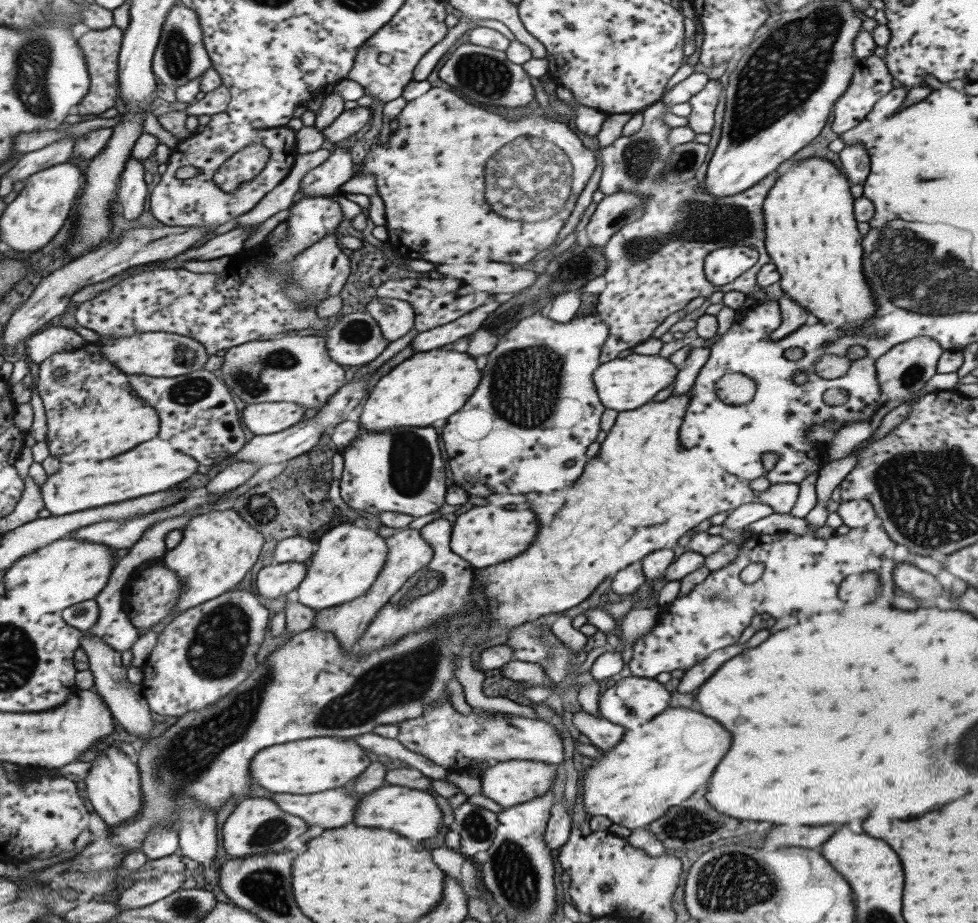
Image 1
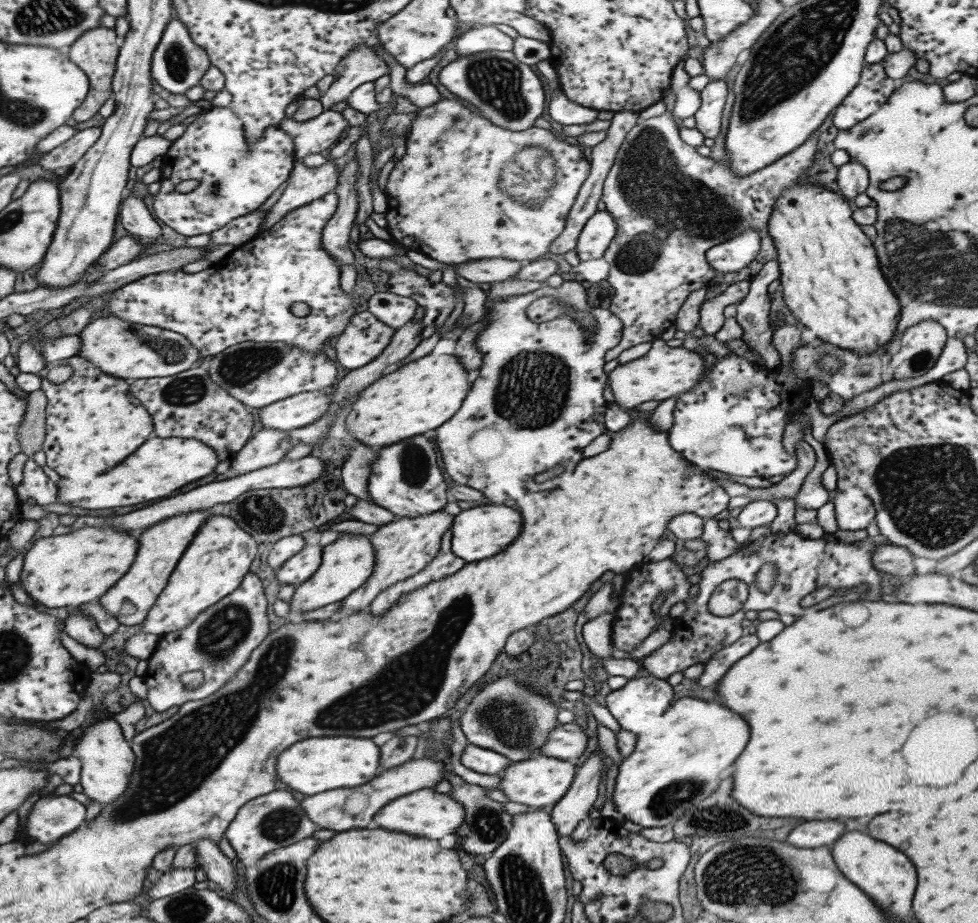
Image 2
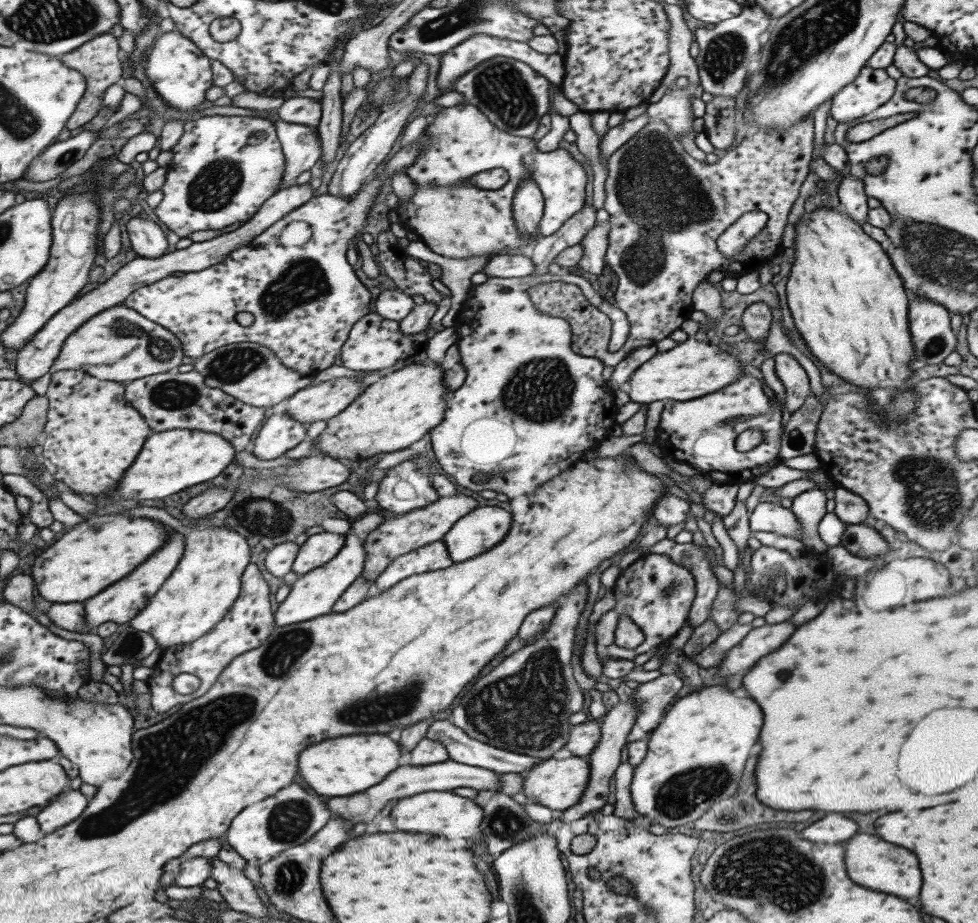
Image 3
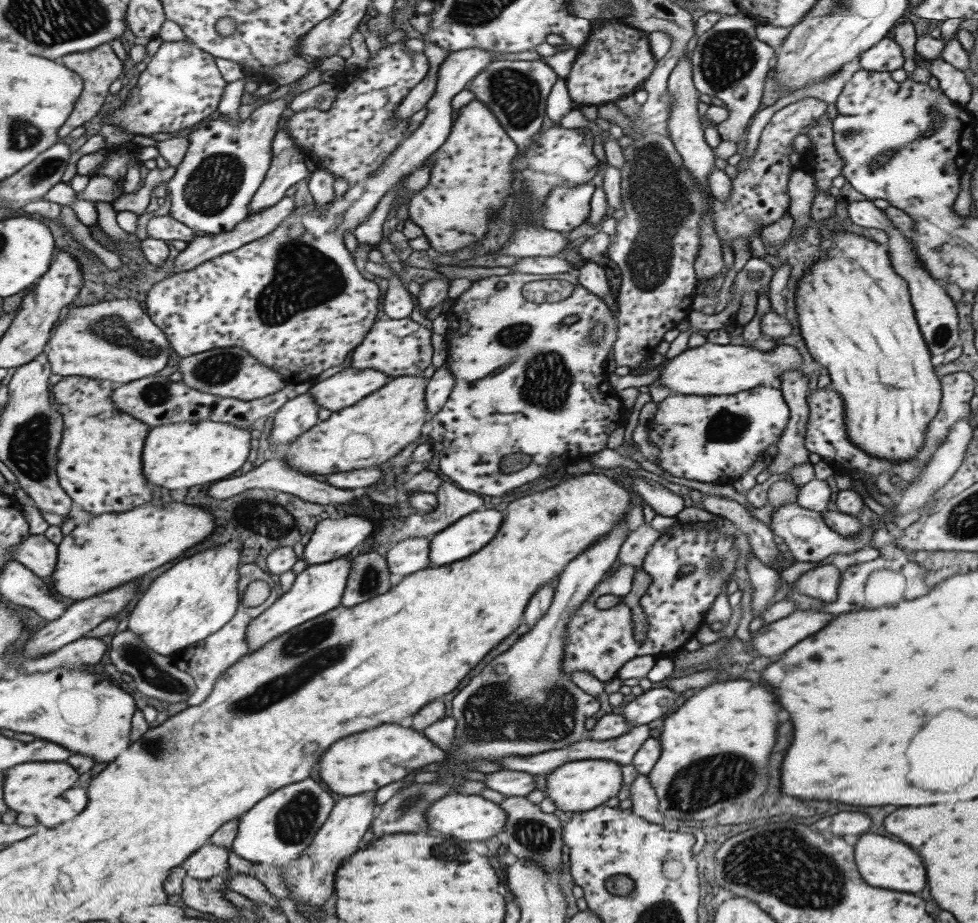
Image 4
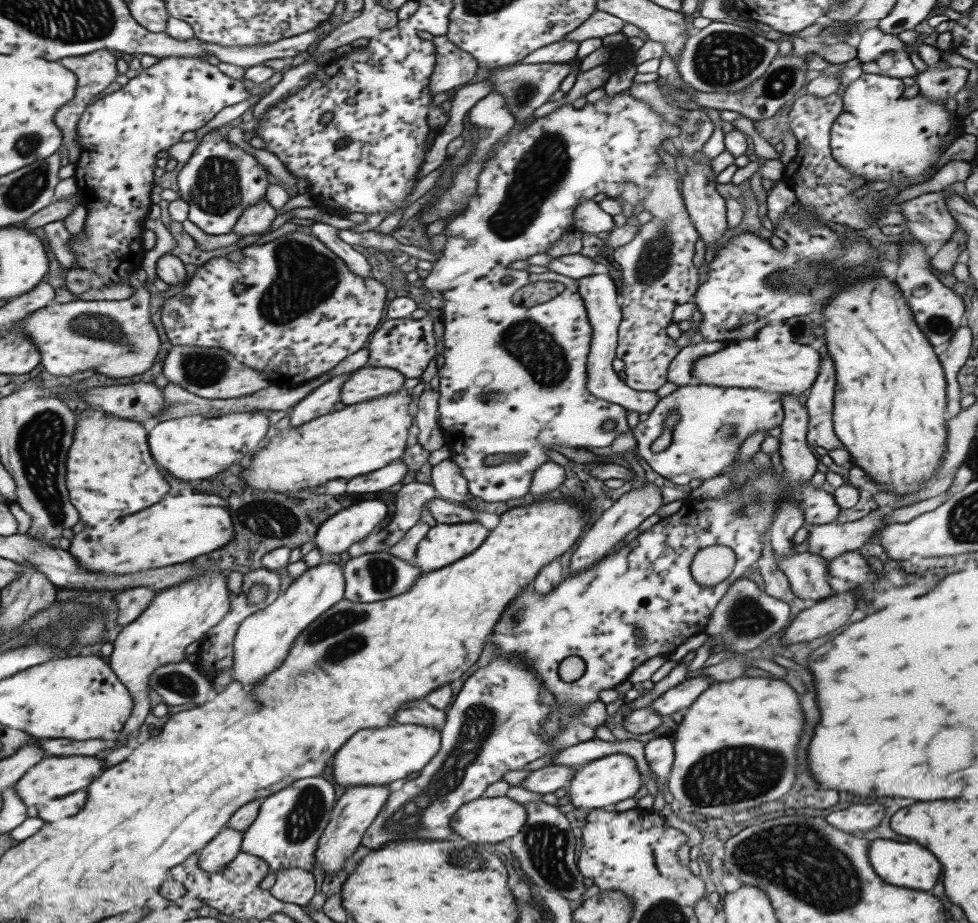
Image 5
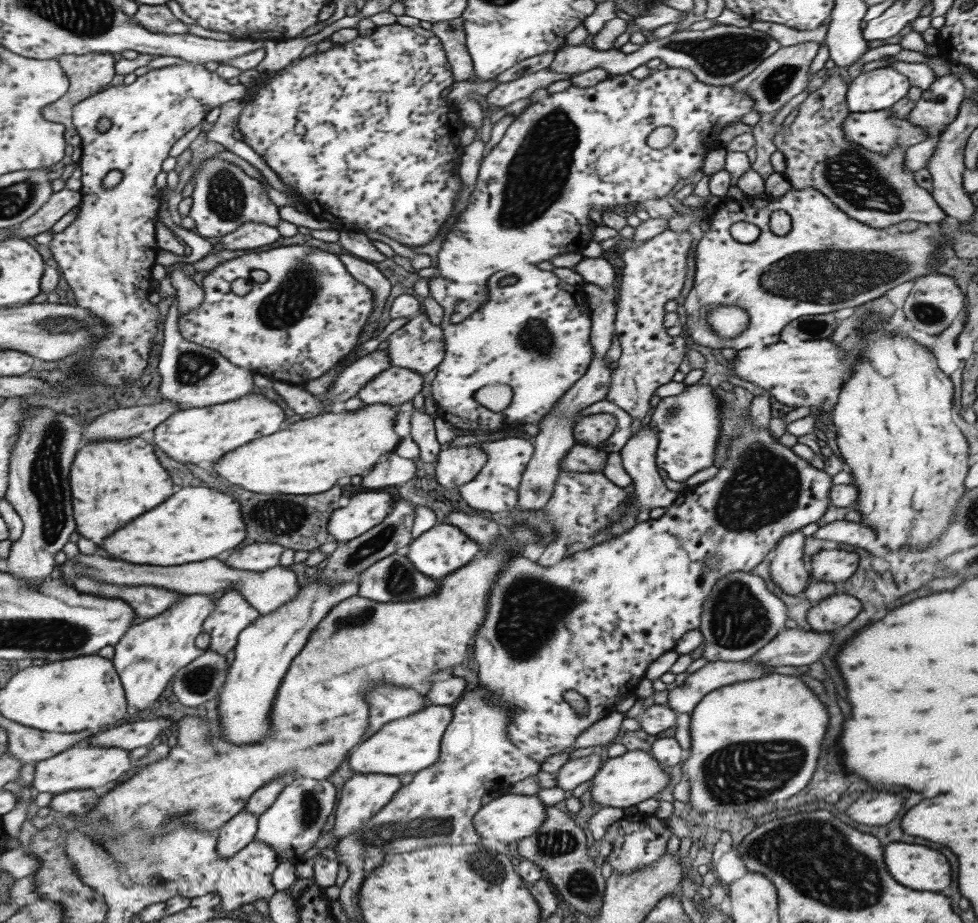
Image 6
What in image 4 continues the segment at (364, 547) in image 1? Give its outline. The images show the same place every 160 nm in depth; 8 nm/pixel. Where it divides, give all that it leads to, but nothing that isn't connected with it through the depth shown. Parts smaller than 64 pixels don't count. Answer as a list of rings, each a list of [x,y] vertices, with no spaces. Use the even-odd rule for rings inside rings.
[[[354,553],[336,558],[329,562],[308,565],[300,574],[295,576],[291,587],[279,596],[262,614],[259,614],[253,621],[249,621],[245,633],[248,653],[263,648],[273,638],[279,638],[281,634],[299,626],[303,622],[327,613],[329,610],[340,606],[340,598],[345,589],[345,582],[352,563]]]

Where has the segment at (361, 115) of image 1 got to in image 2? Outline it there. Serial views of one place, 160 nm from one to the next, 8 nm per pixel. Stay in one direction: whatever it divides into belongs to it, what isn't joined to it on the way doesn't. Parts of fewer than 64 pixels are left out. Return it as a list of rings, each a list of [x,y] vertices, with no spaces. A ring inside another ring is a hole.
[[[325,109],[305,122],[296,122],[285,117],[276,127],[291,138],[294,160],[303,160],[307,154],[319,154],[321,150],[329,148],[339,139],[347,125],[339,112]]]

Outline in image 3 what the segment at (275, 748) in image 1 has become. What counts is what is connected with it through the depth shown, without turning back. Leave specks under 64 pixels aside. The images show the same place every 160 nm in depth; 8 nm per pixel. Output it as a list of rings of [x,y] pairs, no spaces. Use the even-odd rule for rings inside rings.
[[[387,733],[331,738],[315,746],[307,746],[307,750],[299,754],[297,776],[301,776],[303,782],[324,799],[349,796],[383,780],[389,772],[397,768],[399,755],[401,755],[400,746],[391,740]]]

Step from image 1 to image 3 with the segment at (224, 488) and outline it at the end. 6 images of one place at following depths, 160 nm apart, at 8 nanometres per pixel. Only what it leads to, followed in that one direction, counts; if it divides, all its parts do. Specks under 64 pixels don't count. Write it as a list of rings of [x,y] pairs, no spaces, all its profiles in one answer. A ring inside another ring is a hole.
[[[286,412],[271,415],[255,432],[252,455],[259,460],[279,458],[306,439],[306,430],[302,422],[293,420]]]

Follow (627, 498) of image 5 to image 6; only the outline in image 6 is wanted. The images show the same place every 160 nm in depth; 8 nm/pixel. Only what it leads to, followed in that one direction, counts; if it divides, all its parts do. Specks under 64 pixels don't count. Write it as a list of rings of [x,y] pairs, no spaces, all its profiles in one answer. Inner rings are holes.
[[[645,424],[641,427],[635,435],[631,435],[631,438],[627,440],[625,446],[622,446],[618,450],[621,458],[621,464],[623,470],[631,478],[631,486],[633,486],[633,492],[630,493],[630,508],[637,506],[637,510],[650,510],[652,508],[666,508],[669,506],[675,498],[678,497],[679,493],[668,490],[661,476],[657,473],[657,467],[655,466],[655,451],[657,448],[658,438],[656,430]]]

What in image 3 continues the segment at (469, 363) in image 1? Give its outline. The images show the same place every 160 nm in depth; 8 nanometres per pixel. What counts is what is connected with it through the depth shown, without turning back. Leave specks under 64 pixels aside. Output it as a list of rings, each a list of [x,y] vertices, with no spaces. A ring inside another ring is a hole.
[[[431,362],[404,366],[379,378],[355,397],[339,414],[326,421],[325,430],[314,439],[314,452],[339,461],[361,461],[385,452],[395,452],[423,438],[444,417],[450,393],[441,382],[441,367]]]

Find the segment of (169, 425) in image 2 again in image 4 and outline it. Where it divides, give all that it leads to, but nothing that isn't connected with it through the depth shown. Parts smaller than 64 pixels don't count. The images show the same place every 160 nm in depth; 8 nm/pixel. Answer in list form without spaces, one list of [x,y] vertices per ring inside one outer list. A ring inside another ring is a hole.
[[[152,375],[119,386],[111,394],[111,400],[121,412],[127,412],[128,415],[133,416],[149,428],[169,423],[199,422],[200,420],[229,422],[239,428],[249,428],[257,418],[274,414],[284,402],[305,393],[310,386],[311,384],[307,381],[286,383],[281,390],[269,397],[245,402],[236,398],[221,398],[209,393],[202,393],[189,388],[182,381],[172,382],[165,376]]]

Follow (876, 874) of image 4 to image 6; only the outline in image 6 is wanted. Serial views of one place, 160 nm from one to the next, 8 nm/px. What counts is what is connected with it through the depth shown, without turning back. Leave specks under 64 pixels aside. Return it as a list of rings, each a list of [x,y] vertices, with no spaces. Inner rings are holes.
[[[891,842],[885,846],[883,852],[887,872],[901,886],[937,892],[947,888],[951,882],[951,866],[947,858],[931,848],[919,844]]]

